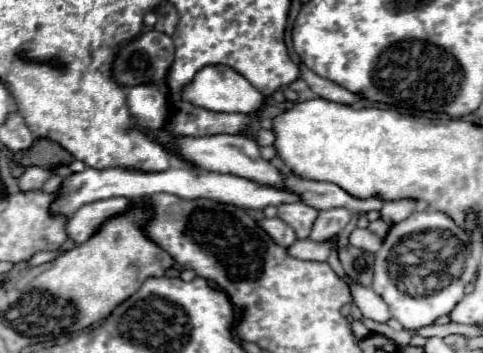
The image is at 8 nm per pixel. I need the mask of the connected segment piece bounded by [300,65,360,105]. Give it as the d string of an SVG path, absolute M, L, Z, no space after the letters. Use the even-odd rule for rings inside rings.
M300 65L300 69L302 69L302 75L300 75L300 77L308 83L308 87L310 87L318 97L328 99L328 101L334 101L334 103L346 103L346 105L350 105L350 103L354 103L354 101L360 99L360 95L352 95L350 91L342 89L340 85L324 79L324 77L318 77L318 75L312 73L310 69L306 69L304 65Z

